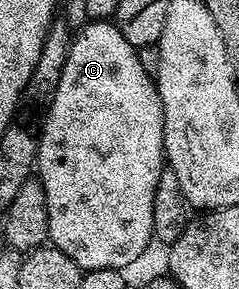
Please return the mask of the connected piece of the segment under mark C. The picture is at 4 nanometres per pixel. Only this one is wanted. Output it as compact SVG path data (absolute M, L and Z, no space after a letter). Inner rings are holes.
M88 21L83 27L79 28L72 36L72 44L68 50L66 57L66 65L62 69L62 77L58 81L58 89L54 93L54 101L50 105L47 115L44 117L44 130L40 132L40 148L38 149L38 157L36 158L36 171L42 189L46 189L46 213L48 214L48 238L51 246L57 247L62 253L66 253L66 257L70 257L70 261L74 261L80 266L81 272L87 273L97 271L98 269L114 269L115 271L124 271L128 266L143 253L148 247L148 242L153 242L154 236L154 189L158 189L158 177L166 170L166 156L164 153L164 114L162 113L162 101L160 94L156 88L156 81L153 76L146 73L146 69L142 69L142 61L140 60L140 52L137 48L130 45L130 41L126 41L126 37L122 37L122 33L116 28L115 22L112 21Z

